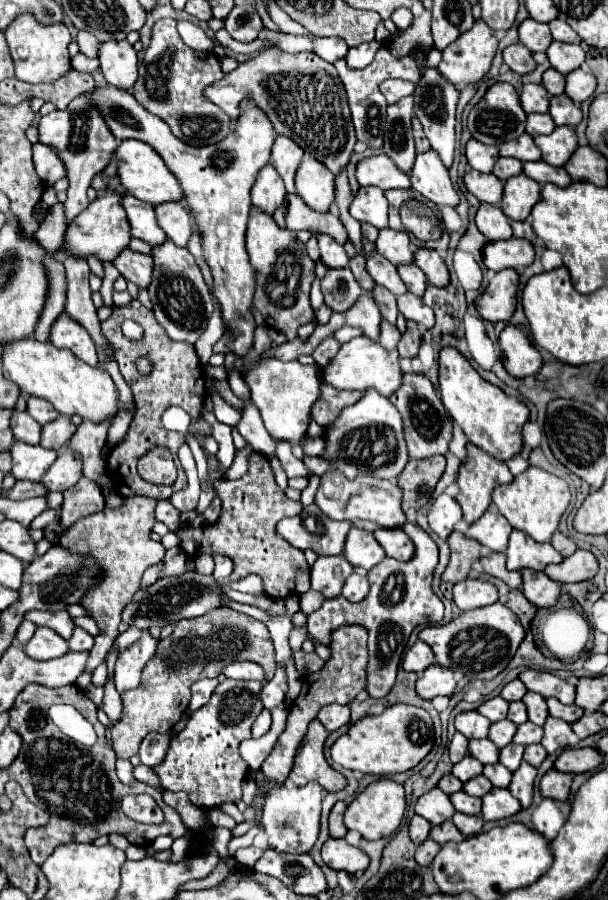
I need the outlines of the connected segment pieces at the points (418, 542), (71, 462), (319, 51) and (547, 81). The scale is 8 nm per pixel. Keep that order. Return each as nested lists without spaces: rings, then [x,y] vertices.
[[[405,524],[407,536],[415,542],[415,558],[411,562],[399,562],[385,558],[369,570],[371,590],[363,602],[349,602],[342,595],[335,600],[325,600],[323,606],[307,616],[307,630],[313,640],[323,646],[331,644],[331,632],[345,624],[359,624],[369,632],[369,664],[367,664],[367,686],[371,698],[383,698],[395,684],[395,674],[407,646],[407,640],[415,626],[437,624],[443,620],[443,602],[431,590],[433,570],[437,566],[437,544],[417,526]]]
[[[63,448],[53,466],[49,468],[49,472],[43,476],[43,486],[49,488],[51,492],[55,490],[65,492],[81,478],[81,470],[83,470],[83,460],[79,460],[79,456],[71,452],[71,448]]]
[[[307,34],[307,38],[313,38],[313,52],[329,64],[335,64],[335,60],[341,60],[341,58],[347,56],[349,46],[341,38],[325,38],[313,36],[313,34]]]
[[[549,68],[545,74],[543,74],[543,86],[547,88],[547,92],[551,96],[555,94],[563,94],[565,92],[565,76],[553,68]]]

